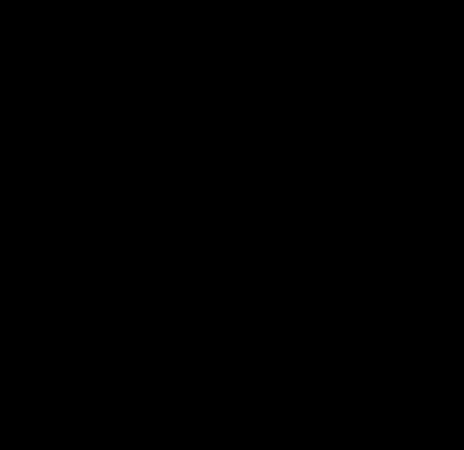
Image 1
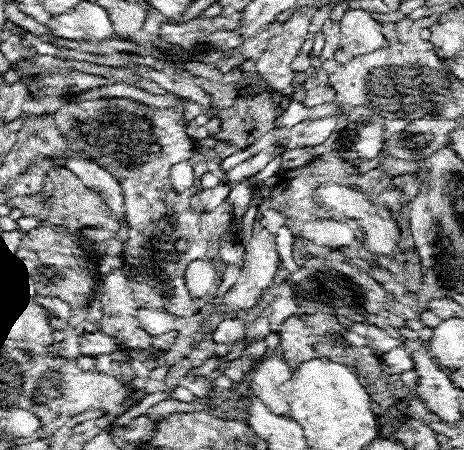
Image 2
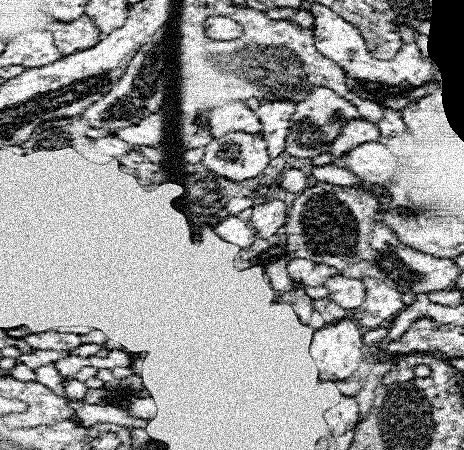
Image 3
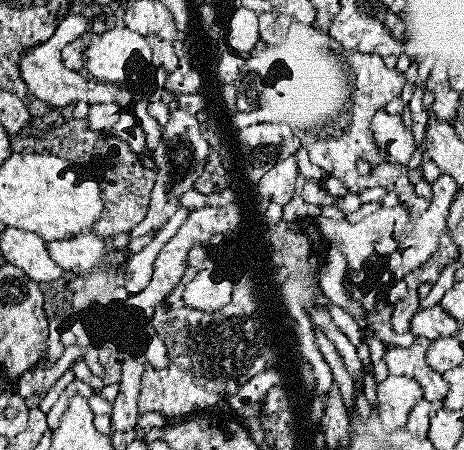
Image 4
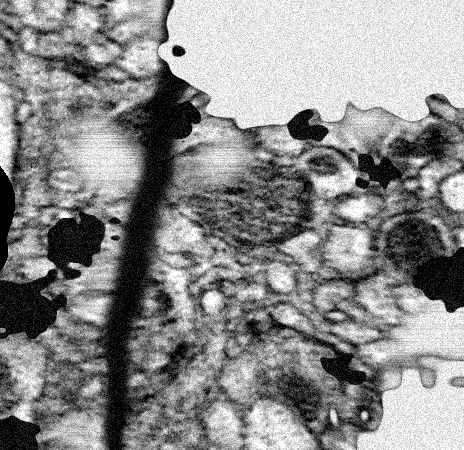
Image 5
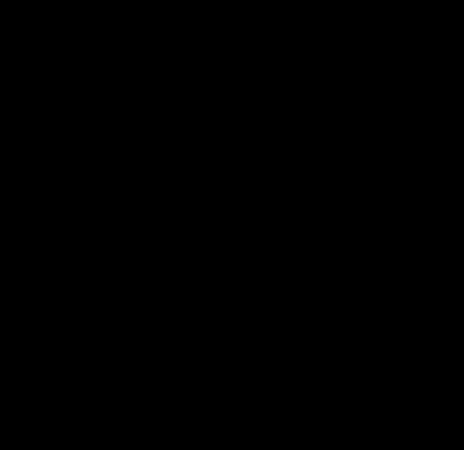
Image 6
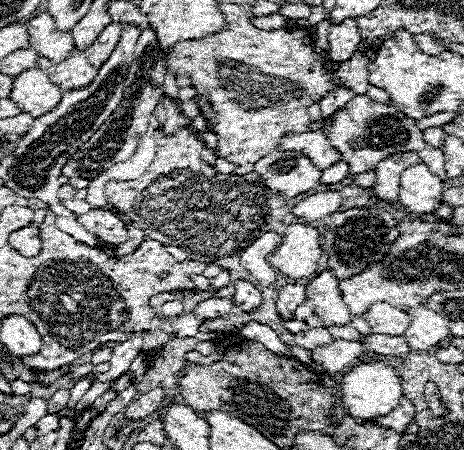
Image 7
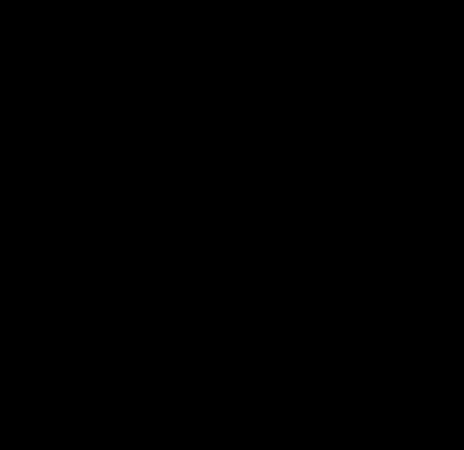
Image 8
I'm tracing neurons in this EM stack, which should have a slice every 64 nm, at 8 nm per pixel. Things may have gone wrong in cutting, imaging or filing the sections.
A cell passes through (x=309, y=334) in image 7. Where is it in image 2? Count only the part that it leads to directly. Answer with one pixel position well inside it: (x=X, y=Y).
(x=375, y=337)

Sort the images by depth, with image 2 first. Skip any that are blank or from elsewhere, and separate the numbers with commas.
2, 4, 3, 5, 7

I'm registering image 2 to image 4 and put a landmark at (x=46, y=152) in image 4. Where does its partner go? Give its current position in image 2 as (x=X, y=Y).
(x=375, y=404)

